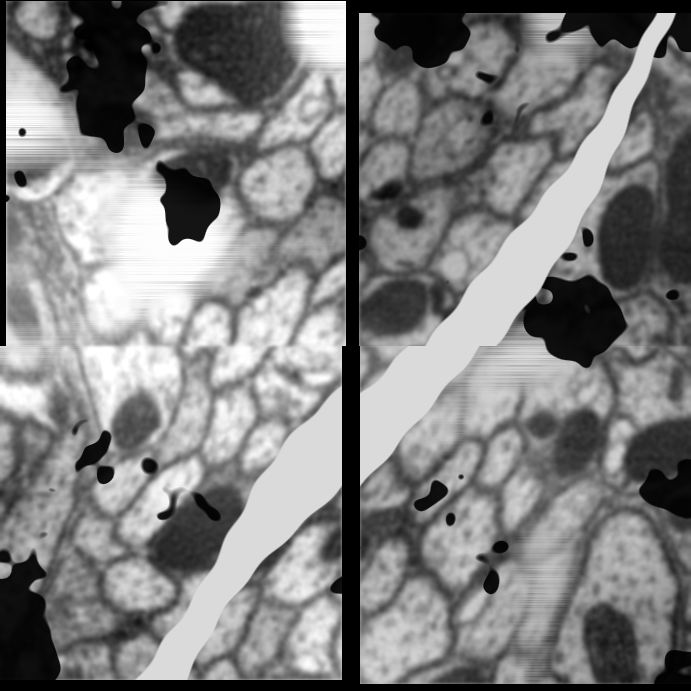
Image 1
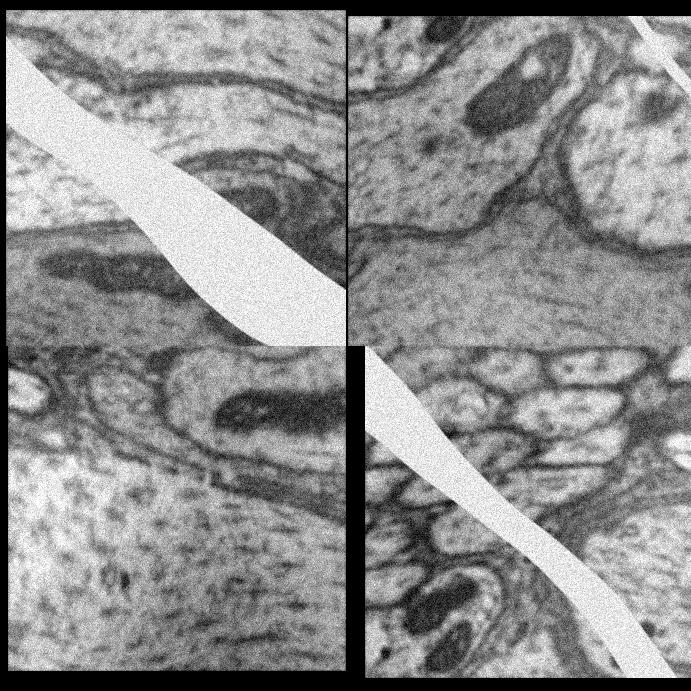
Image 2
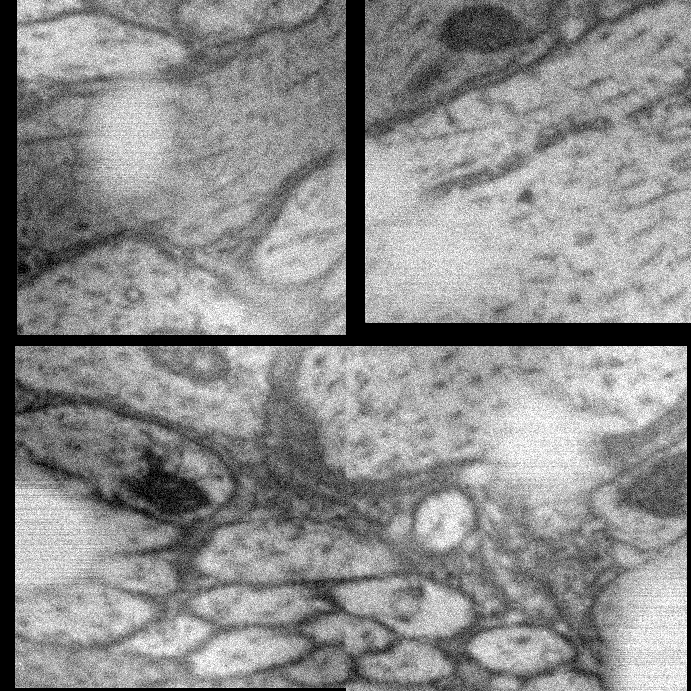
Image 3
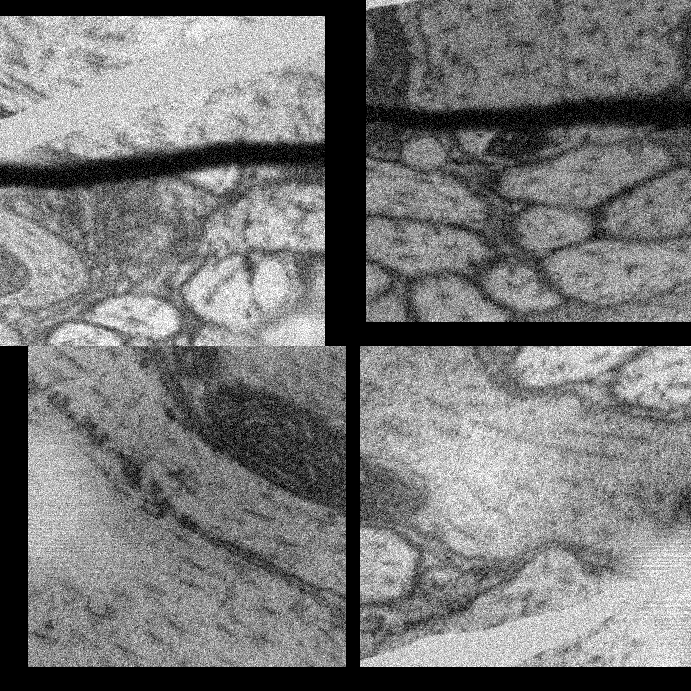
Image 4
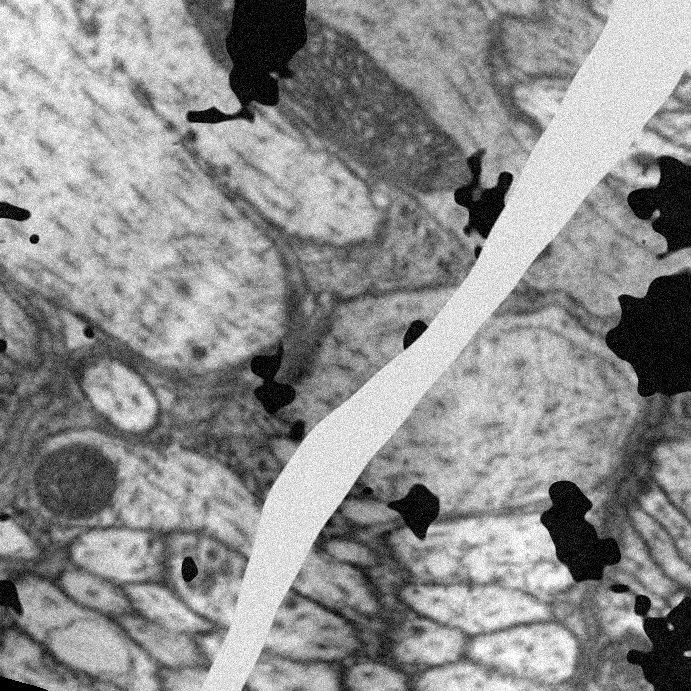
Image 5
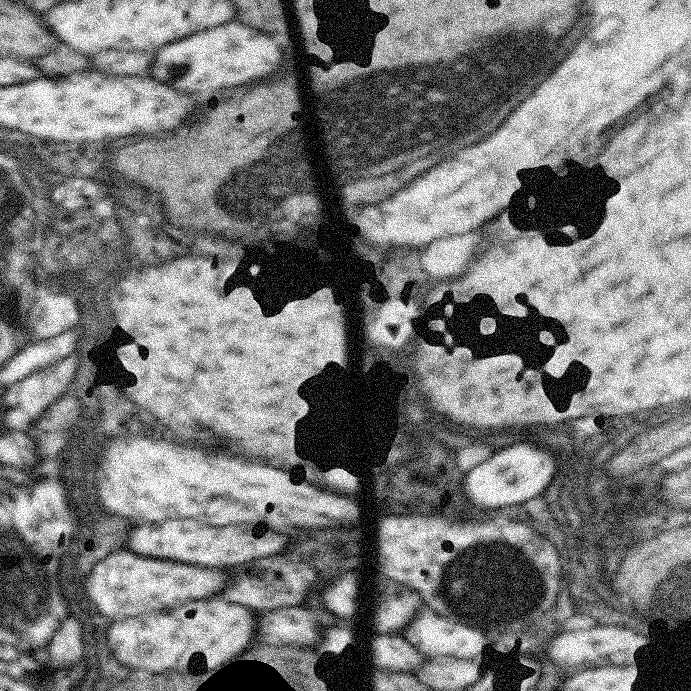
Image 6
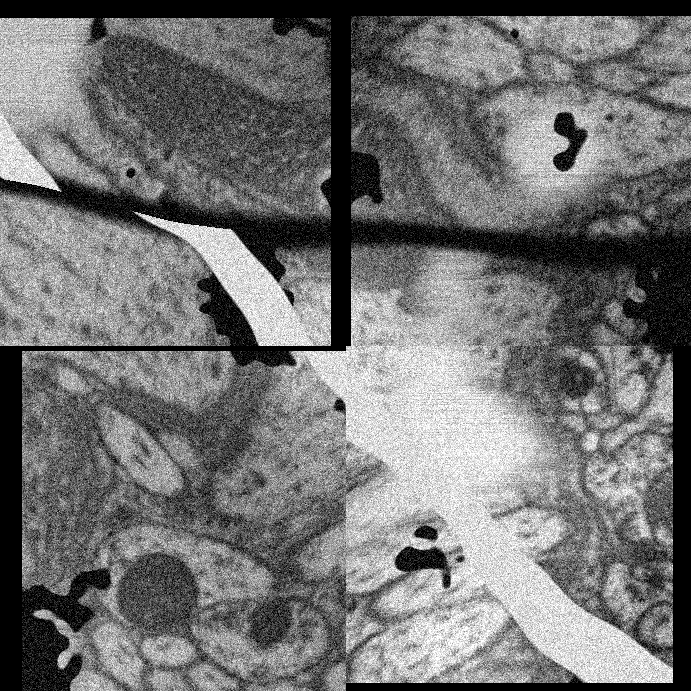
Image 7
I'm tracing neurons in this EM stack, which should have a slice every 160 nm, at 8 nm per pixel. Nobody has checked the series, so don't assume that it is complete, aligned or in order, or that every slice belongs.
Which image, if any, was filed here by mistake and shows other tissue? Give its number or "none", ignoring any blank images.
1

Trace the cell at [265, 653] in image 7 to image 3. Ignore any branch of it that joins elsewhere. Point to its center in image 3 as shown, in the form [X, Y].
[263, 605]

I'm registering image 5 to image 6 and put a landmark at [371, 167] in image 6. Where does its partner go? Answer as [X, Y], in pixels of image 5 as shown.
[319, 123]

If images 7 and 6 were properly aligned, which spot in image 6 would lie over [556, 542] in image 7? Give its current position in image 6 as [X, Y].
[139, 602]

